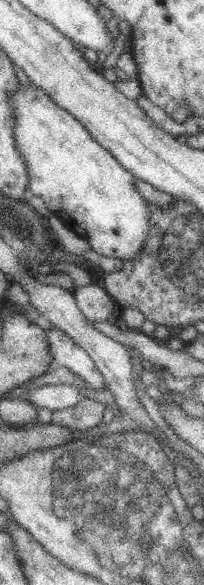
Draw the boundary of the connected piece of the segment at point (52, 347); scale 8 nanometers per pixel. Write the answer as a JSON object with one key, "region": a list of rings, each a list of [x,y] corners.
{"region":[[[53,327],[45,332],[52,361],[71,370],[76,376],[89,384],[90,389],[106,389],[103,376],[96,368],[94,360],[79,347],[62,329]]]}

